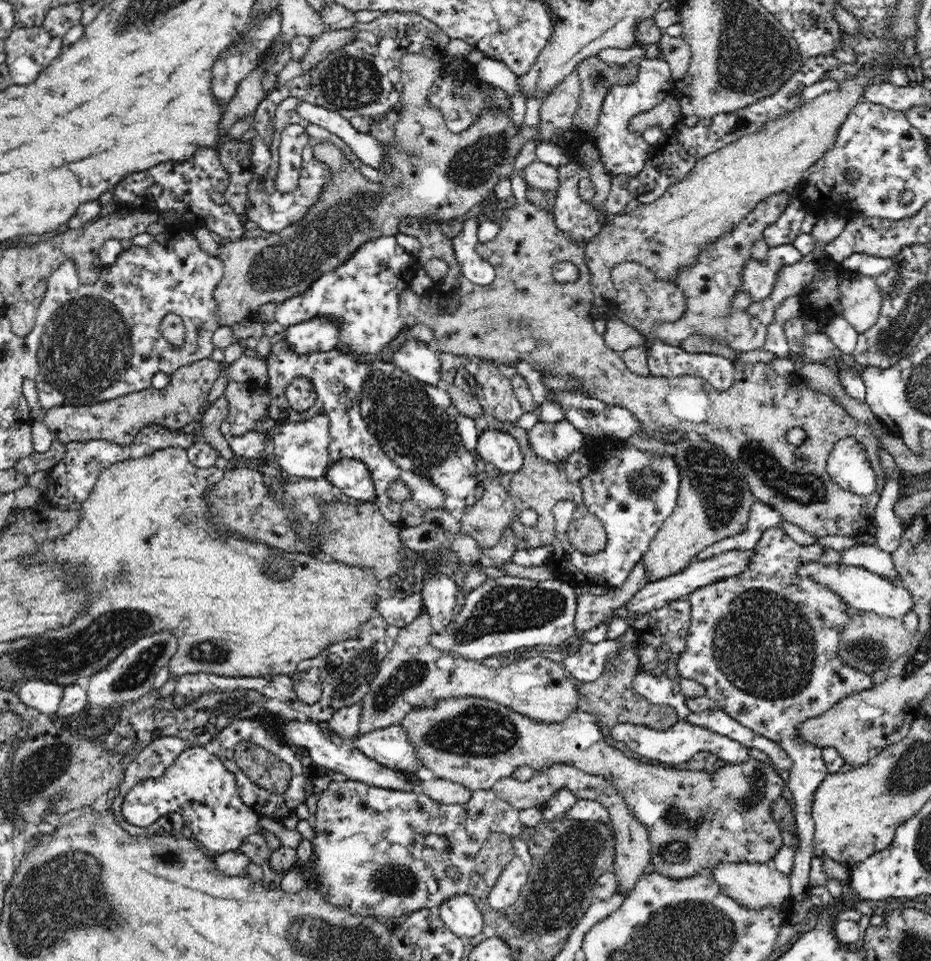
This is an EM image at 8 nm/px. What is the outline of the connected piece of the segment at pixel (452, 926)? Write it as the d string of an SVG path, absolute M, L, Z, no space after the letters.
M468 893L452 895L439 904L439 914L447 930L456 936L478 936L484 929L484 922L478 906Z

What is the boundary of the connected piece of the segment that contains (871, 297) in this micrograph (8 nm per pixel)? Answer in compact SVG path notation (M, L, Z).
M864 275L842 279L838 284L841 293L842 316L858 335L875 326L883 299L875 286L874 278Z

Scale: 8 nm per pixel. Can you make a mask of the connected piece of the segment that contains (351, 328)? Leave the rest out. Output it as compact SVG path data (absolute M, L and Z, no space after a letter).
M396 236L374 238L362 245L348 261L314 281L306 293L278 305L276 322L287 329L324 318L324 321L334 323L340 342L346 344L350 352L374 356L405 327L400 320L399 298L402 291L410 289L411 278L419 266L417 257L406 252Z

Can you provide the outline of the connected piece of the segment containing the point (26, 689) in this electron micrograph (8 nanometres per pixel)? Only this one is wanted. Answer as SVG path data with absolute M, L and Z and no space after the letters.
M28 680L22 683L16 691L18 698L25 706L31 706L44 714L56 712L65 686L50 681Z

